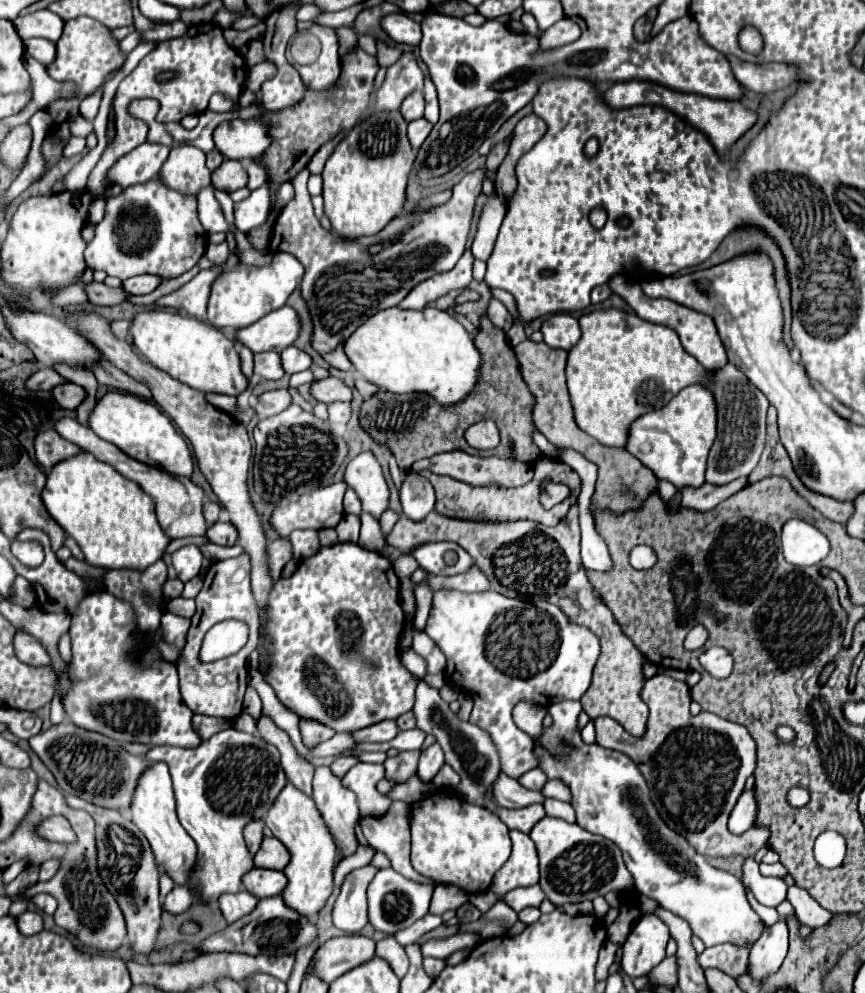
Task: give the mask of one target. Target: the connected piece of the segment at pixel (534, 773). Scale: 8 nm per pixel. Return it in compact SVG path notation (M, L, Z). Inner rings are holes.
M532 768L532 770L524 772L518 780L520 780L522 786L526 786L526 788L530 788L530 790L540 790L540 788L544 786L544 782L546 782L544 772L542 772L540 768Z

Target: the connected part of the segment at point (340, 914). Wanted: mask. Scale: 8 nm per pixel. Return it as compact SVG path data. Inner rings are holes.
M364 866L352 870L344 882L340 896L336 898L332 918L334 926L344 932L358 932L368 924L368 900L366 888L376 874L374 866Z

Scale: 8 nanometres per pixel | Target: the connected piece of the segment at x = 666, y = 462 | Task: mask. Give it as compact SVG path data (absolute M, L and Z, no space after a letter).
M692 384L678 392L662 410L640 416L630 430L626 450L640 458L644 466L654 470L658 478L674 486L704 484L708 452L716 440L716 400L708 386Z

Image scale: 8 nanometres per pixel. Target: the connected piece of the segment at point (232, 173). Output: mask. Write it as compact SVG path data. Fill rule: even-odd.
M224 160L224 164L212 172L212 184L222 192L234 192L248 184L248 172L240 162Z

